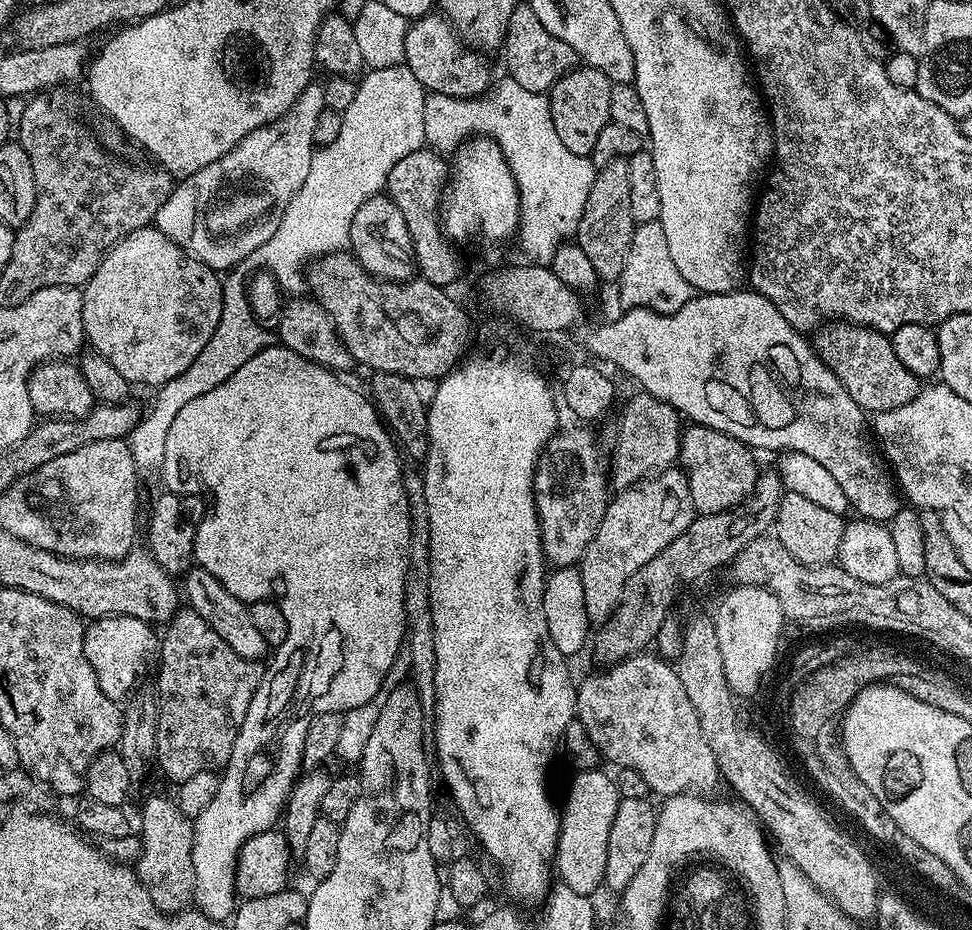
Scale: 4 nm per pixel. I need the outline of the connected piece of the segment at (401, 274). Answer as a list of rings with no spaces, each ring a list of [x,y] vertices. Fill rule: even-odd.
[[[386,194],[372,196],[354,214],[354,222],[350,226],[350,251],[356,261],[377,280],[390,280],[393,282],[407,282],[413,279],[416,266],[414,242],[410,238],[410,226],[406,226],[406,218],[402,218],[402,210],[394,206],[394,202]]]

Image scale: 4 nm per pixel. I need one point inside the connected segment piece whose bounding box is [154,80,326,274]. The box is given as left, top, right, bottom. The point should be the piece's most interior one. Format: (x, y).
(219, 215)

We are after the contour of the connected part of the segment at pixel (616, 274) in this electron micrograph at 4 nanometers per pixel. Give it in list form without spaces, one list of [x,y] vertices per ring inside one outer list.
[[[618,156],[606,166],[598,169],[594,178],[594,186],[590,186],[590,198],[586,198],[586,206],[579,209],[578,230],[574,237],[574,242],[585,252],[586,258],[590,258],[596,275],[601,281],[619,281],[622,266],[626,266],[626,254],[630,250],[630,242],[636,232],[636,226],[630,214],[630,166],[624,156]]]

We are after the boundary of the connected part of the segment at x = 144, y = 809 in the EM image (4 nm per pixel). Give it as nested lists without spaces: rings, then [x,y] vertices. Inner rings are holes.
[[[171,795],[152,796],[140,808],[140,854],[134,871],[142,887],[154,898],[154,906],[166,913],[183,912],[193,903],[196,891],[192,861],[193,821],[182,814]]]

